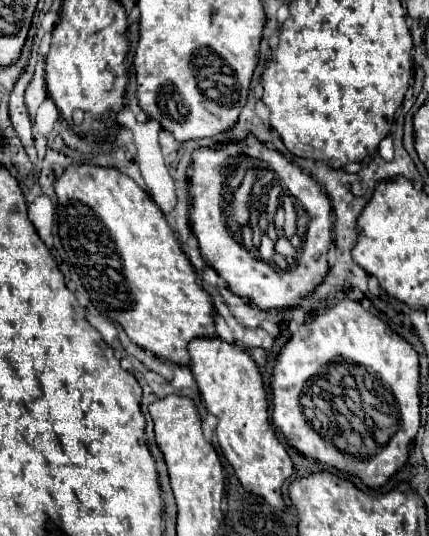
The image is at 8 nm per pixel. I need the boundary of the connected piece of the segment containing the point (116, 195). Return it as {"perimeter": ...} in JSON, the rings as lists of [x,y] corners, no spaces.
{"perimeter":[[[87,164],[69,166],[65,174],[57,178],[55,192],[59,198],[59,238],[81,284],[91,296],[93,306],[109,320],[121,324],[137,346],[177,366],[189,366],[187,342],[193,338],[217,336],[213,320],[215,306],[209,292],[201,286],[195,268],[181,252],[171,226],[153,198],[123,172],[113,168],[93,168]]]}

